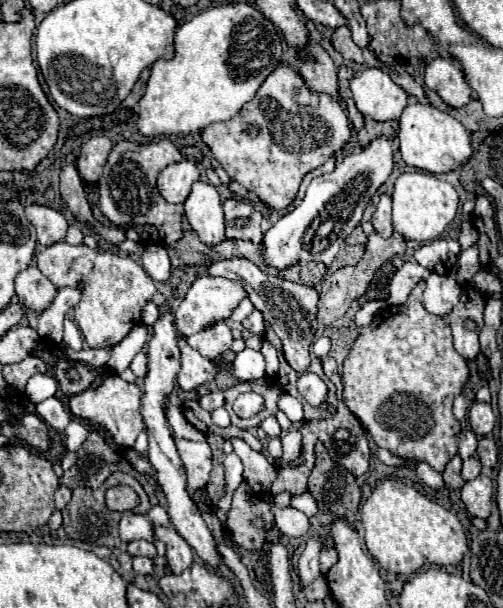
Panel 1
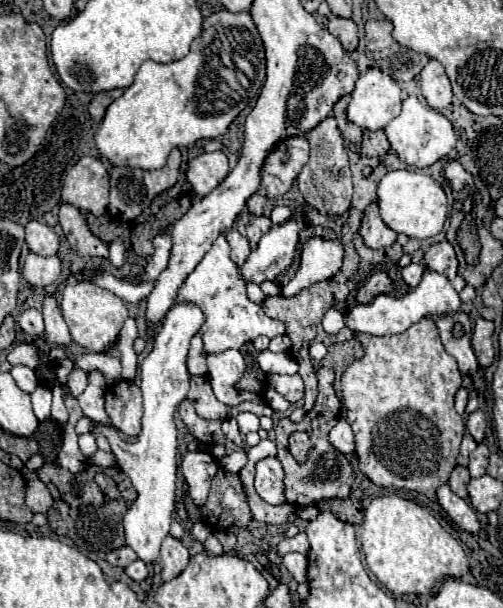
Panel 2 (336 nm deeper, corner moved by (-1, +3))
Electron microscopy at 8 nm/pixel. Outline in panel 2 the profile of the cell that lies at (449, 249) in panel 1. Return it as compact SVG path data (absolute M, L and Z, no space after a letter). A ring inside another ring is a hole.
M441 241L441 243L435 243L423 257L423 263L437 271L437 273L443 273L447 275L449 279L453 279L457 275L457 257L455 257L455 249L449 241Z

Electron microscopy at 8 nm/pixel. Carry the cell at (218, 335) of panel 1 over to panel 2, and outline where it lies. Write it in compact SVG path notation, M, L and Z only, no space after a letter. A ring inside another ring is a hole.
M227 349L221 353L209 353L207 365L213 393L221 403L239 405L243 401L251 401L257 397L255 393L239 393L235 389L237 381L241 379L241 371L245 371L245 361L239 351Z

